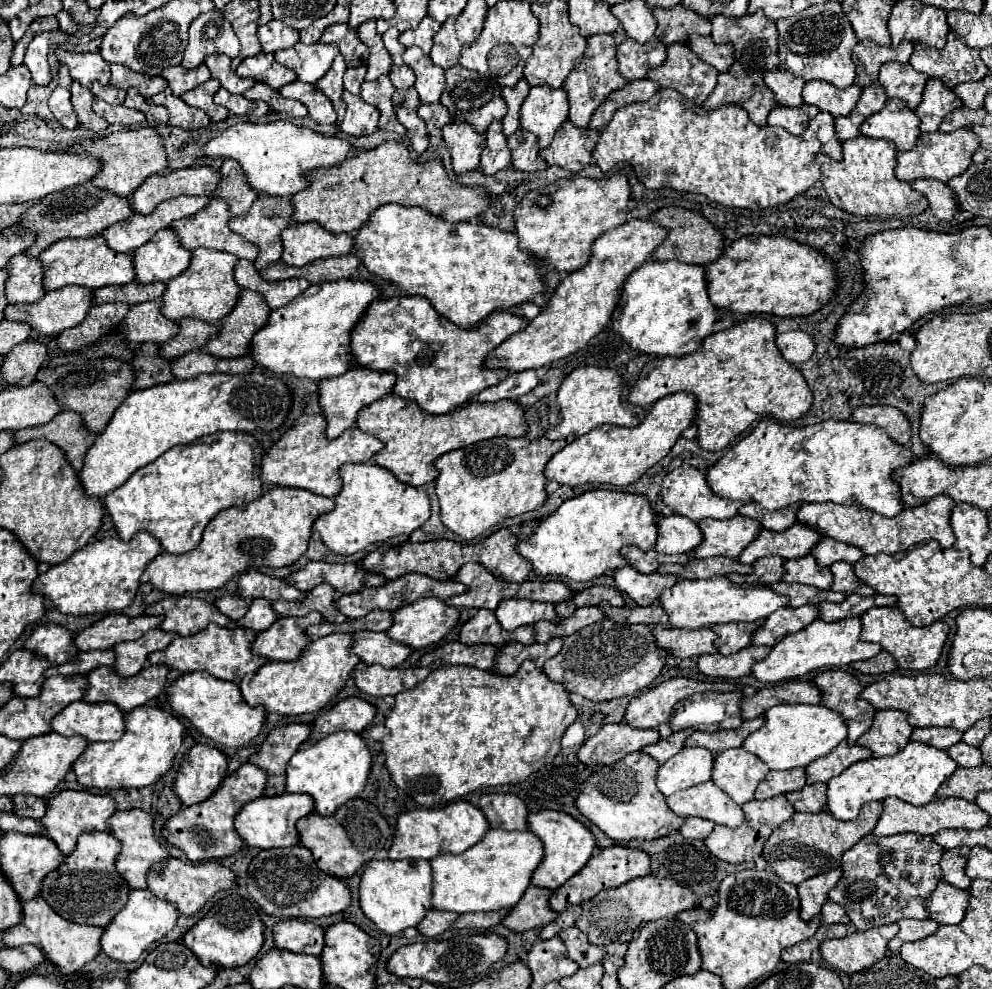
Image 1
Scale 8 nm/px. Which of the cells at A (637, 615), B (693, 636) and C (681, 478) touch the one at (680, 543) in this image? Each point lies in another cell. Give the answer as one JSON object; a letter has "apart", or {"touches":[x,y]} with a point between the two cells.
{"A":"apart","B":"apart","C":{"touches":[686,517]}}

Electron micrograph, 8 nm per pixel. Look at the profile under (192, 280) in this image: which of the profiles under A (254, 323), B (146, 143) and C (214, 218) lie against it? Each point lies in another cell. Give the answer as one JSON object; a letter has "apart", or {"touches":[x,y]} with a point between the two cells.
{"A":{"touches":[232,309]},"B":"apart","C":{"touches":[217,249]}}

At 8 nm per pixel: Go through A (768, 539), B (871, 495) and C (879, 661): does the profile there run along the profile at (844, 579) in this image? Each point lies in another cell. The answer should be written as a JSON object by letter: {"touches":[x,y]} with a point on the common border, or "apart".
{"A":"apart","B":"apart","C":"apart"}

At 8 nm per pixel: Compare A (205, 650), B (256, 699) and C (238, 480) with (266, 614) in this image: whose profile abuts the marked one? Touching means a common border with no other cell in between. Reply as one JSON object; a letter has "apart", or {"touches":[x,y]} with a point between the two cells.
{"A":{"touches":[245,627]},"B":"apart","C":"apart"}

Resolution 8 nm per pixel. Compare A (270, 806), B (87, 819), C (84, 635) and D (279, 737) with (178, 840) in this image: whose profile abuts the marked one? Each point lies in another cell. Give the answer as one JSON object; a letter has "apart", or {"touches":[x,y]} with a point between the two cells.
{"A":{"touches":[238,813]},"B":"apart","C":"apart","D":{"touches":[263,771]}}

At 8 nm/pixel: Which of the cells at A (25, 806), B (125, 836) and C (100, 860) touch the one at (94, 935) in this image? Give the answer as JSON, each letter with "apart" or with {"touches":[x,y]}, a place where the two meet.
{"A":"apart","B":"apart","C":{"touches":[63,917]}}

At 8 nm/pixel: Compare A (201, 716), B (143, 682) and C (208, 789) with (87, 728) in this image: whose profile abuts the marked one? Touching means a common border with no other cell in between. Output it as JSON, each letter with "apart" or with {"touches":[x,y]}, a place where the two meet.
{"A":"apart","B":{"touches":[105,701]},"C":"apart"}

